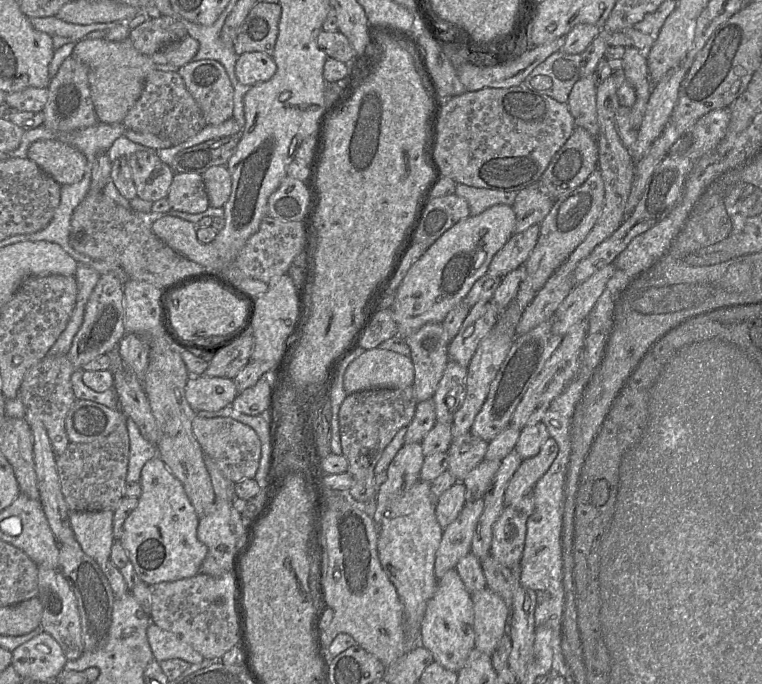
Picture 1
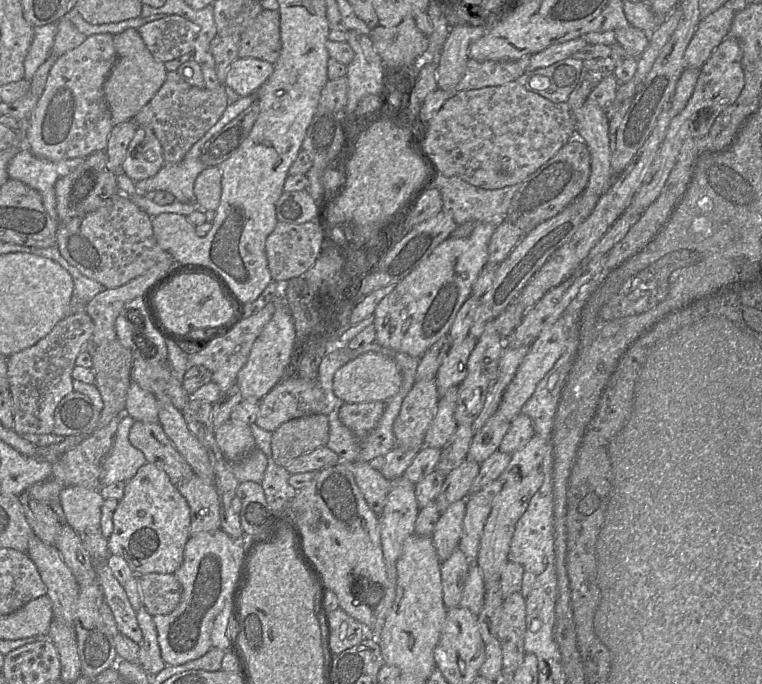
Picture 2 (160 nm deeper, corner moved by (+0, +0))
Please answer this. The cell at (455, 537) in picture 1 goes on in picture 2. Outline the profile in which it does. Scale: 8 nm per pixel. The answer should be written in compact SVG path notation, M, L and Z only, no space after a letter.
M456 548L447 560L441 562L443 601L447 609L460 606L470 566L471 562L460 548Z

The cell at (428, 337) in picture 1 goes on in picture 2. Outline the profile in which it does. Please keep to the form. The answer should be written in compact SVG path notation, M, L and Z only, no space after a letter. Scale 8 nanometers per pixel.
M436 378L414 383L393 424L398 446L420 449L424 446L426 432L436 413L438 400Z

